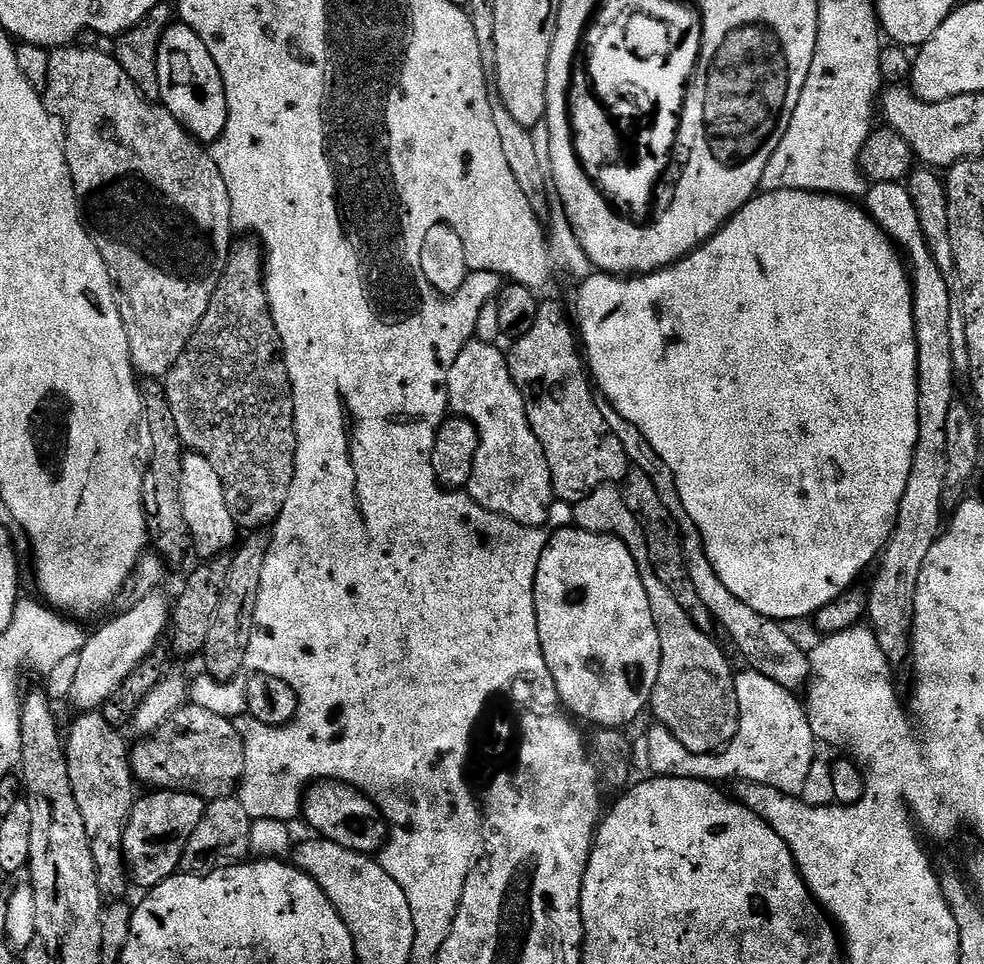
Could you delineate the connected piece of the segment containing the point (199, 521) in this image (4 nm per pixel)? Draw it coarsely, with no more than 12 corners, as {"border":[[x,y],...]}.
{"border":[[202,454],[182,461],[182,514],[201,561],[237,543],[222,478]]}

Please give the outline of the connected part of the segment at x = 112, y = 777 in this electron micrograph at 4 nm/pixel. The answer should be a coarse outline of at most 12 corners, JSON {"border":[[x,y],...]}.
{"border":[[88,710],[66,732],[68,773],[98,886],[124,898],[138,799],[129,741]]}

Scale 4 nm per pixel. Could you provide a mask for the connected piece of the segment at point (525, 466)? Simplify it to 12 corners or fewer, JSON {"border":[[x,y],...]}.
{"border":[[469,340],[448,406],[480,432],[468,497],[537,530],[546,454],[496,344]]}

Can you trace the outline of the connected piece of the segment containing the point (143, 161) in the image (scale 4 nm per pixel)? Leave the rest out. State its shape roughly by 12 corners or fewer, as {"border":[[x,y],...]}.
{"border":[[50,55],[46,100],[164,378],[232,253],[211,151],[115,55]]}

